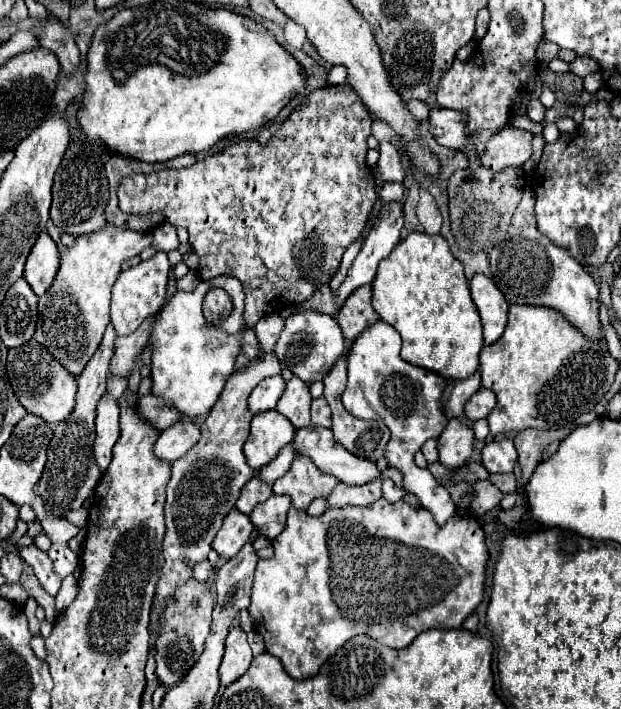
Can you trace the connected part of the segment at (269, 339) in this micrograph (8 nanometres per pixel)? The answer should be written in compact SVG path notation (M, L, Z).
M272 314L272 316L262 318L262 320L256 324L256 328L254 328L260 346L264 346L264 348L274 348L276 340L278 340L278 336L280 336L280 332L282 332L282 328L284 328L284 320L282 320L278 314Z

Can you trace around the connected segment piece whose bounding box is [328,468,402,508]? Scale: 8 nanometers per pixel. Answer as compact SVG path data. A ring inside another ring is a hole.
M386 468L376 480L362 484L362 486L348 486L348 484L336 484L336 488L328 496L330 508L344 508L344 506L372 506L376 500L382 498L382 482L386 478L399 478L399 486L402 485L402 474L398 470Z

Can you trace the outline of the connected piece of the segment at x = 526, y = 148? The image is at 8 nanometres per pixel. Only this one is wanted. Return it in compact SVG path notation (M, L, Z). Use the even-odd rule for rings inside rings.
M512 126L502 128L496 136L492 136L486 144L486 152L482 154L482 164L492 170L502 170L508 166L522 166L528 158L532 156L532 132L528 130L518 130Z

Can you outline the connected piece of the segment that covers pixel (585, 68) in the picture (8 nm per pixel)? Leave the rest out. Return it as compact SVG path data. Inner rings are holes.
M576 58L574 62L570 62L570 72L584 78L584 76L588 76L592 72L598 72L598 66L596 66L596 62L592 58Z

